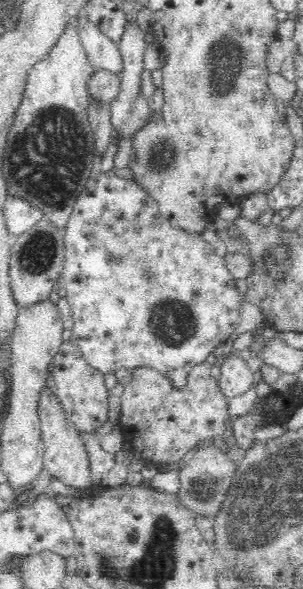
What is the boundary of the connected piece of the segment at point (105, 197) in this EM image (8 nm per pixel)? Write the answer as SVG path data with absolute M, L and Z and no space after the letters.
M94 169L94 175L85 183L84 191L76 197L68 224L63 228L64 235L64 287L68 291L68 301L73 314L73 328L70 330L71 343L76 344L78 351L86 363L98 370L100 374L108 375L116 369L147 368L158 371L170 380L182 381L192 368L205 361L206 357L214 351L216 345L225 341L237 328L241 320L239 315L240 296L236 291L235 279L224 266L224 258L214 252L211 245L206 243L200 234L191 234L186 231L170 227L165 219L158 214L156 203L137 186L137 183L117 177L112 172L103 173Z

